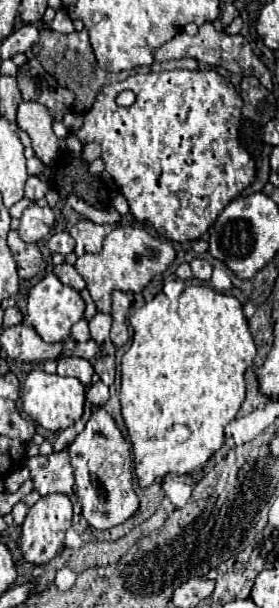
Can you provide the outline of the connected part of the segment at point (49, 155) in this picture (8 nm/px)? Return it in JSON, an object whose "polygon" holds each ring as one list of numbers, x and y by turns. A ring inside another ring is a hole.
{"polygon":[[22,102,18,106,18,126,32,138,32,148,44,164,52,164,58,156,58,138,52,132,52,116,38,102]]}

